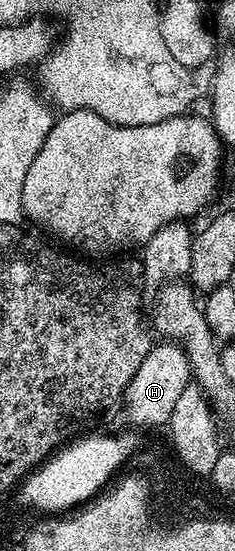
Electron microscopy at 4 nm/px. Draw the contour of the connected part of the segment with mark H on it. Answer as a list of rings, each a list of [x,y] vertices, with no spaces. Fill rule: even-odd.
[[[163,340],[158,343],[143,359],[139,366],[134,367],[135,375],[129,380],[127,391],[121,399],[121,410],[127,413],[130,424],[135,428],[141,426],[163,426],[170,423],[173,416],[173,407],[181,392],[185,392],[187,386],[192,385],[191,365],[185,356],[182,346],[170,341]]]

